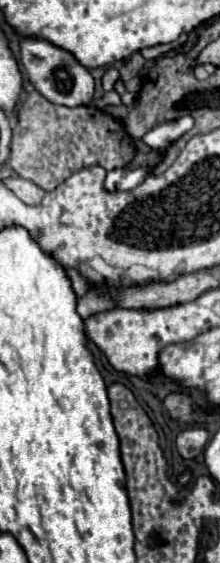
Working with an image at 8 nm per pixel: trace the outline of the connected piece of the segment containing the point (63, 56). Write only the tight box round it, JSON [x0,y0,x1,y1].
[20,38,94,106]

